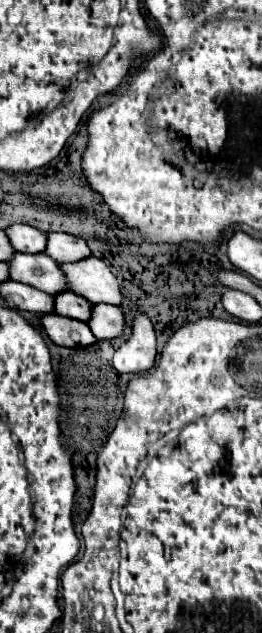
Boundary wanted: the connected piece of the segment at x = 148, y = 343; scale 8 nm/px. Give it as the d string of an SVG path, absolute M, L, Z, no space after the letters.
M135 312L131 336L115 350L113 366L119 374L147 372L155 362L155 354L157 354L157 348L155 348L153 324L147 314Z

